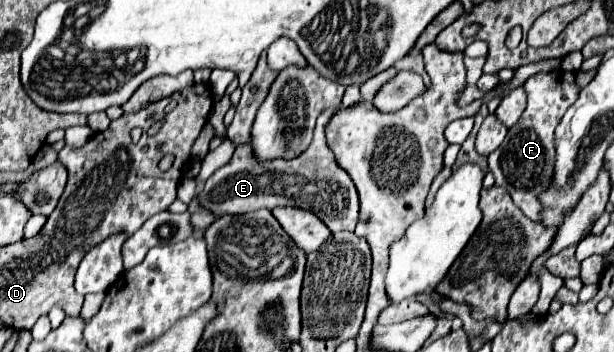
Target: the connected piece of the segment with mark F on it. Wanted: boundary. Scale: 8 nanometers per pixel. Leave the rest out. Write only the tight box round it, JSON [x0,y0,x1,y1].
[489,70,579,222]

